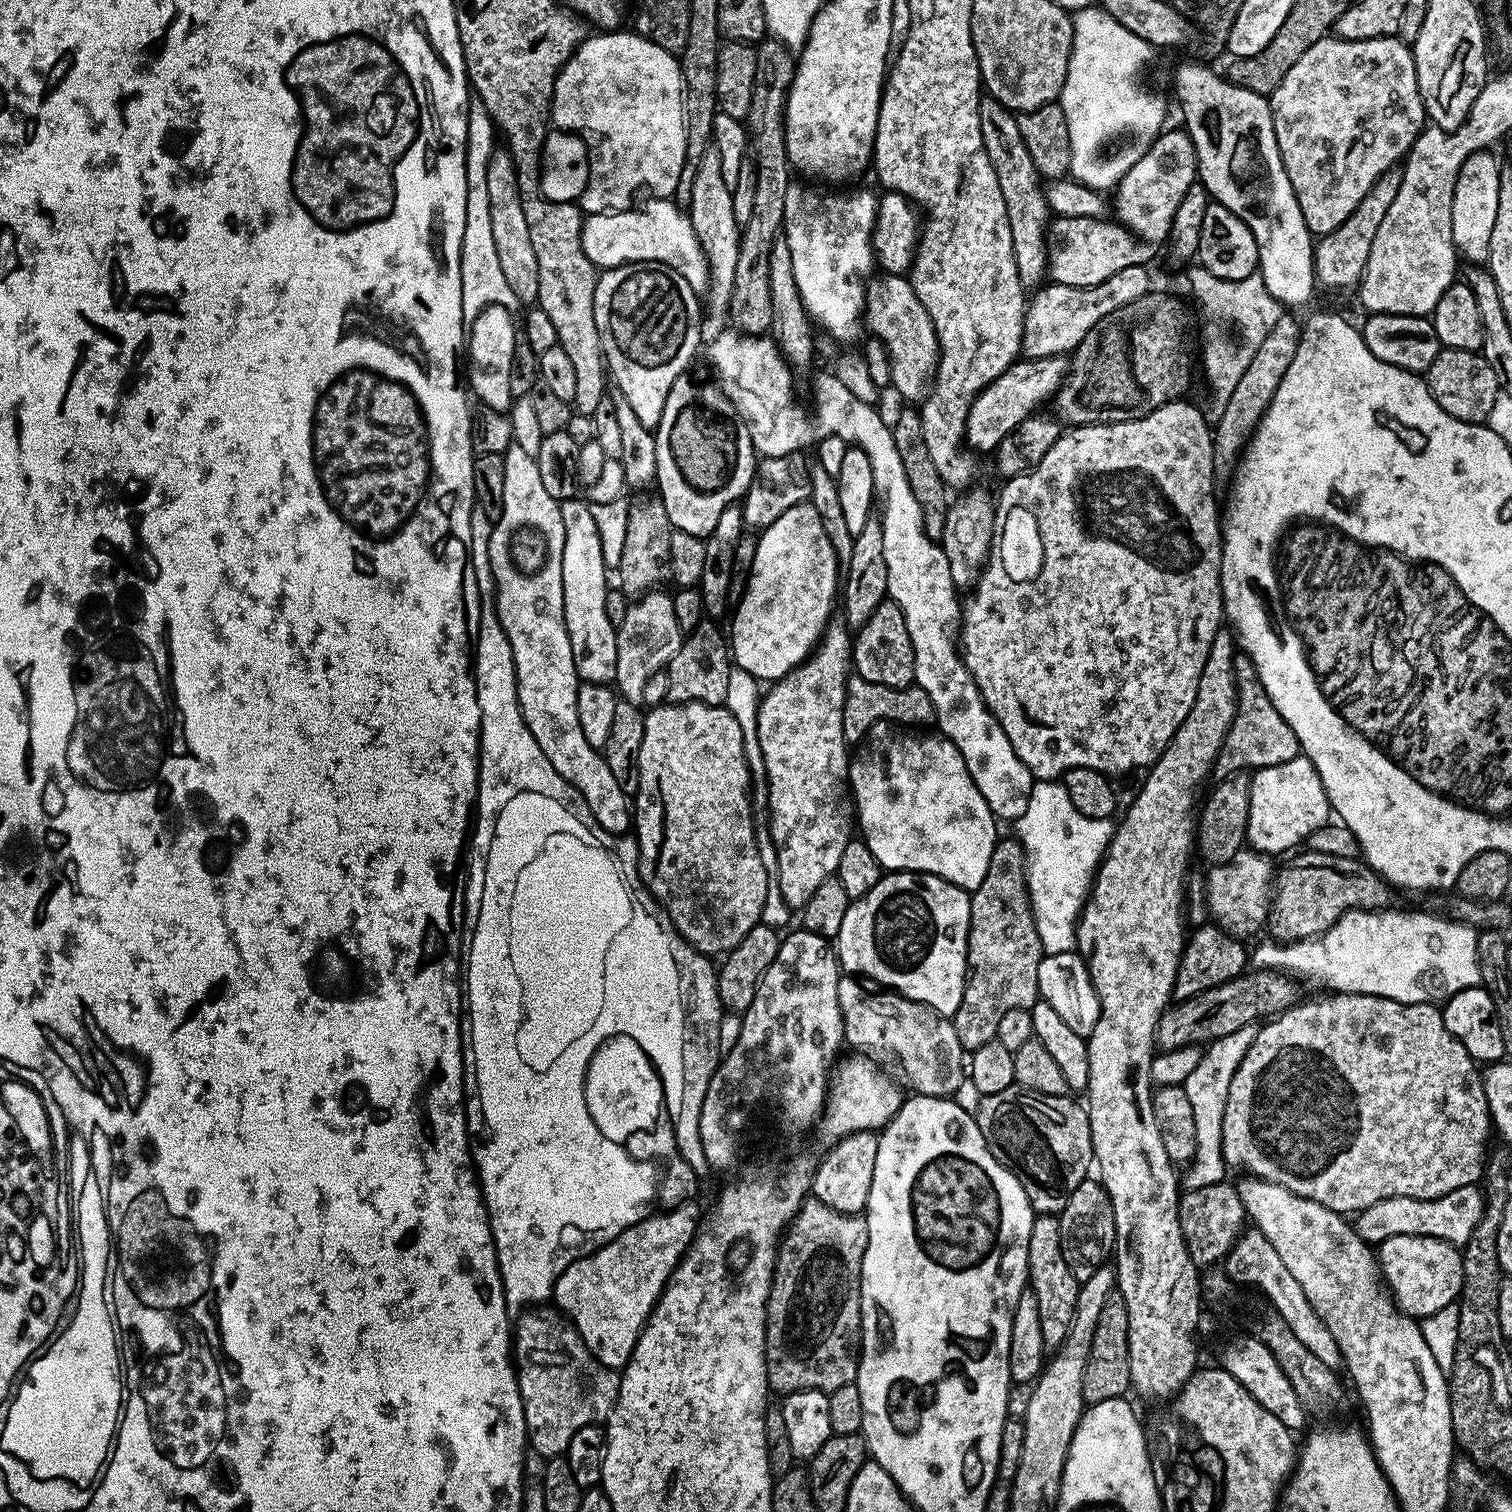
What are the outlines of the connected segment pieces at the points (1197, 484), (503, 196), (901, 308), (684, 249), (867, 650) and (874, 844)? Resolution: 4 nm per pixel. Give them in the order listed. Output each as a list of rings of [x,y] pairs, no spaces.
[[[1184,398],[1172,400],[1158,410],[1140,416],[1136,420],[1123,420],[1117,424],[1082,424],[1061,431],[1058,442],[1054,442],[1054,446],[1050,446],[1050,450],[1046,450],[1046,458],[1042,458],[1042,462],[1038,462],[1036,468],[1032,468],[1021,476],[1015,476],[1013,480],[1003,481],[1004,489],[1000,492],[1000,500],[998,496],[995,501],[997,520],[994,522],[992,548],[988,551],[988,562],[980,573],[980,579],[974,585],[974,591],[971,593],[973,596],[963,605],[959,647],[962,649],[962,659],[966,670],[970,670],[986,706],[994,714],[994,718],[1000,723],[1002,730],[1006,730],[1006,738],[1010,738],[1010,746],[1014,746],[1014,754],[1018,758],[1022,758],[1022,762],[1032,771],[1036,780],[1056,780],[1063,777],[1064,773],[1069,772],[1071,768],[1093,768],[1108,778],[1115,778],[1114,776],[1120,776],[1123,772],[1132,772],[1135,768],[1147,769],[1155,764],[1164,749],[1168,747],[1176,728],[1186,718],[1186,714],[1190,714],[1190,710],[1194,706],[1202,666],[1206,666],[1208,651],[1214,642],[1216,633],[1221,631],[1222,617],[1224,616],[1224,598],[1220,595],[1222,520],[1218,515],[1218,508],[1216,512],[1216,500],[1212,497],[1212,488],[1214,489],[1212,479],[1213,429],[1205,420],[1205,413],[1200,408],[1196,409],[1194,405],[1187,404],[1186,401],[1187,399]]]
[[[508,151],[493,152],[490,166],[486,166],[486,186],[490,193],[494,246],[498,249],[498,263],[502,266],[502,274],[521,305],[535,305],[538,298],[538,261],[534,259],[534,246],[530,243],[530,229],[526,226],[526,214],[522,211],[514,162]]]
[[[881,275],[880,284],[869,283],[866,288],[866,307],[862,313],[863,323],[872,331],[871,335],[877,340],[881,340],[888,351],[888,361],[890,362],[891,387],[896,388],[900,396],[905,396],[905,401],[920,402],[928,395],[935,375],[936,365],[940,363],[940,343],[934,322],[930,314],[926,314],[926,306],[918,302],[918,294],[914,294],[911,279],[907,275],[889,276]]]
[[[648,198],[639,208],[623,212],[594,212],[584,216],[582,250],[597,269],[617,268],[623,264],[661,264],[678,270],[697,292],[708,287],[708,260],[694,234],[687,211],[672,198]]]
[[[884,599],[878,610],[874,610],[874,614],[870,614],[870,618],[860,628],[855,629],[852,666],[855,675],[878,686],[907,688],[915,681],[914,646],[910,642],[910,630],[906,630],[906,618],[892,599]]]
[[[880,720],[868,729],[860,748],[855,749],[848,765],[848,783],[854,797],[854,812],[858,817],[858,832],[864,844],[870,846],[881,869],[888,872],[928,872],[974,890],[986,878],[990,854],[998,839],[997,817],[993,816],[986,798],[978,794],[974,778],[966,770],[962,754],[945,736],[923,736],[923,731]]]

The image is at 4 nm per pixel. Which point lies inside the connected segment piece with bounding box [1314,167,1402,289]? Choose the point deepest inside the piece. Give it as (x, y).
(1340, 257)

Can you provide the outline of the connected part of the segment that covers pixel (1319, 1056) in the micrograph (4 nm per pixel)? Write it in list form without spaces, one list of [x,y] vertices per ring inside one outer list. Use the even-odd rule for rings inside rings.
[[[1336,992],[1328,994],[1332,996],[1320,996],[1317,1000],[1308,1000],[1297,1002],[1284,1012],[1279,1013],[1275,1018],[1269,1019],[1268,1024],[1263,1029],[1257,1031],[1254,1042],[1250,1046],[1250,1050],[1246,1050],[1246,1058],[1242,1058],[1242,1062],[1238,1066],[1238,1070],[1234,1074],[1234,1082],[1230,1082],[1230,1094],[1226,1098],[1226,1110],[1222,1114],[1222,1150],[1224,1151],[1224,1163],[1229,1169],[1245,1168],[1245,1173],[1257,1176],[1259,1180],[1266,1182],[1274,1182],[1278,1186],[1286,1186],[1286,1190],[1290,1190],[1294,1194],[1298,1194],[1307,1200],[1318,1202],[1322,1206],[1326,1206],[1330,1210],[1341,1214],[1358,1214],[1363,1208],[1374,1206],[1374,1202],[1385,1200],[1386,1198],[1394,1198],[1395,1196],[1405,1196],[1406,1198],[1422,1198],[1429,1200],[1430,1198],[1438,1198],[1450,1194],[1454,1190],[1458,1190],[1462,1186],[1470,1186],[1476,1184],[1477,1181],[1485,1175],[1486,1172],[1486,1155],[1484,1156],[1484,1147],[1488,1144],[1488,1128],[1490,1132],[1490,1117],[1488,1115],[1488,1103],[1486,1102],[1486,1094],[1484,1093],[1484,1082],[1482,1079],[1481,1069],[1478,1067],[1477,1061],[1472,1059],[1470,1053],[1466,1050],[1466,1046],[1462,1046],[1462,1042],[1458,1042],[1458,1038],[1454,1038],[1454,1034],[1450,1034],[1450,1030],[1446,1030],[1446,1022],[1444,1021],[1443,1011],[1436,1004],[1403,1004],[1402,1002],[1394,1002],[1390,998],[1382,998],[1381,996],[1367,996],[1361,992]]]

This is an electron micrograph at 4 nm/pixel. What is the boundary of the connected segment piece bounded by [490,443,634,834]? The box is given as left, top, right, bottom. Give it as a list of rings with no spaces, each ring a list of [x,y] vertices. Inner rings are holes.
[[[512,443],[502,454],[504,465],[502,471],[505,481],[502,486],[502,506],[499,516],[495,517],[490,534],[490,570],[494,578],[496,595],[494,603],[498,622],[502,630],[506,630],[506,638],[510,638],[510,650],[514,654],[514,670],[516,671],[516,697],[520,703],[520,713],[534,734],[534,742],[542,746],[542,754],[550,758],[550,766],[586,798],[586,806],[590,806],[590,814],[594,814],[594,822],[602,826],[602,830],[613,834],[624,834],[629,831],[634,820],[634,812],[630,807],[630,798],[618,786],[614,774],[610,774],[610,766],[606,766],[603,755],[590,742],[586,742],[586,734],[582,734],[582,726],[578,726],[578,690],[581,679],[576,675],[576,663],[570,646],[570,634],[564,621],[564,599],[562,598],[562,546],[564,545],[564,527],[560,504],[542,486],[542,474],[538,474],[538,462],[535,456],[526,454],[522,446]]]

